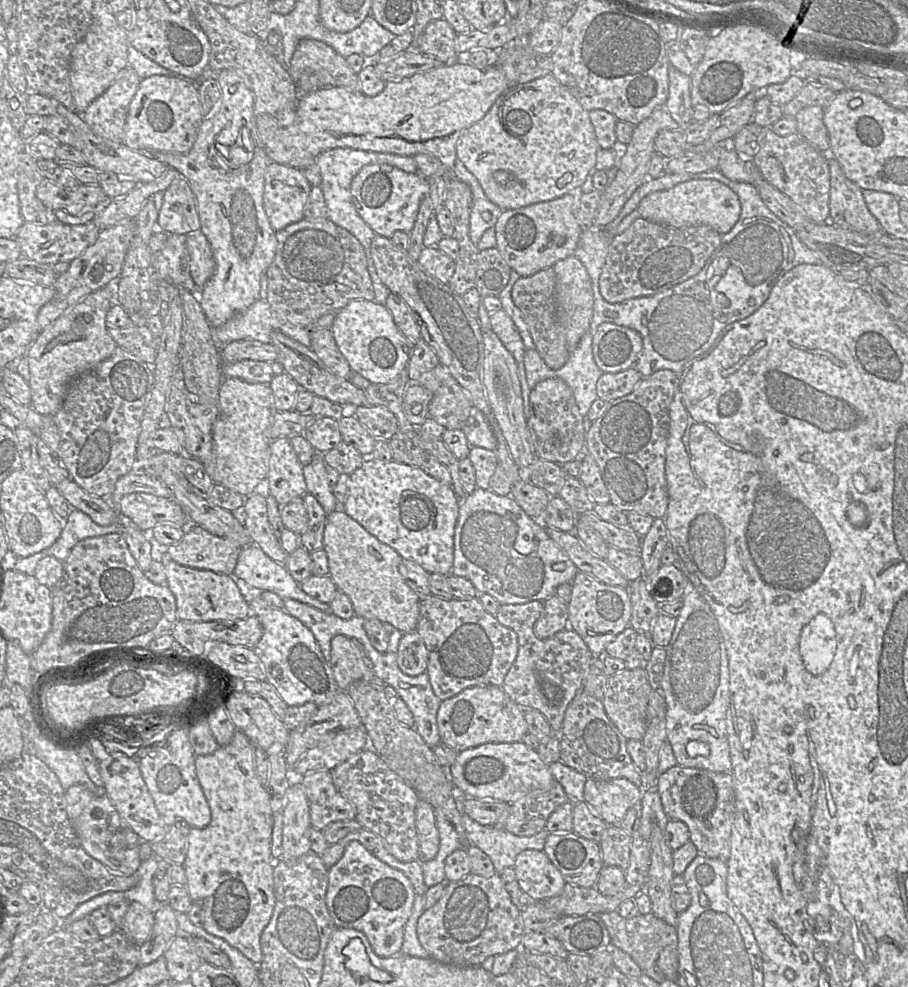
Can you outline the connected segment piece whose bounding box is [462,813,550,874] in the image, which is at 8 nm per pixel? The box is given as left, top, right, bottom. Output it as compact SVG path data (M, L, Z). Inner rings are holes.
M464 813L462 825L467 839L490 857L498 874L513 868L522 851L543 851L550 834L547 830L542 830L533 836L517 836L501 827L482 825Z

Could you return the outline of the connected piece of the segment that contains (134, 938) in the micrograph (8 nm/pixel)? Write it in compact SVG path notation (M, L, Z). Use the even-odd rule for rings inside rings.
M131 901L119 930L131 943L139 947L151 935L154 923L153 911L139 902Z

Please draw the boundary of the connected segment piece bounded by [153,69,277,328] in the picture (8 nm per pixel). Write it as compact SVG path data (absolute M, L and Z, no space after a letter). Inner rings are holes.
M235 69L222 70L219 72L217 80L221 90L220 100L216 108L214 108L214 113L210 112L210 115L203 120L191 150L185 154L153 153L155 159L174 168L182 175L183 179L187 180L196 197L201 232L211 246L216 263L213 276L198 292L199 302L212 328L225 324L259 299L261 277L265 275L266 270L272 263L277 247L276 231L271 227L263 206L265 171L272 161L269 160L263 148L255 145L253 138L249 134L252 123L257 127L254 95L246 85L244 78ZM237 127L239 131L241 128L247 129L249 142L252 145L252 158L248 164L236 170L234 174L220 174L215 169L214 164L212 167L211 161L214 158L219 161L220 151L216 148L216 139L220 135L223 136L230 129L236 129Z

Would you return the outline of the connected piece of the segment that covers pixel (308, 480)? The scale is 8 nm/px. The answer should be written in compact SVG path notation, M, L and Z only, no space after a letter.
M316 452L311 462L303 466L303 475L307 492L313 495L324 508L327 514L337 510L342 511L342 505L337 502L332 493L330 482L326 473L326 463L323 454Z

